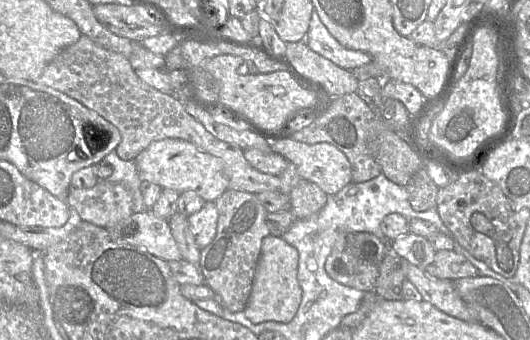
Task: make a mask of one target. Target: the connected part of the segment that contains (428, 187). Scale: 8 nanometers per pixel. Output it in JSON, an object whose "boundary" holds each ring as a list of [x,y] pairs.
{"boundary":[[[424,166],[412,176],[405,187],[411,207],[415,211],[437,209],[436,198],[439,187],[430,178]]]}

